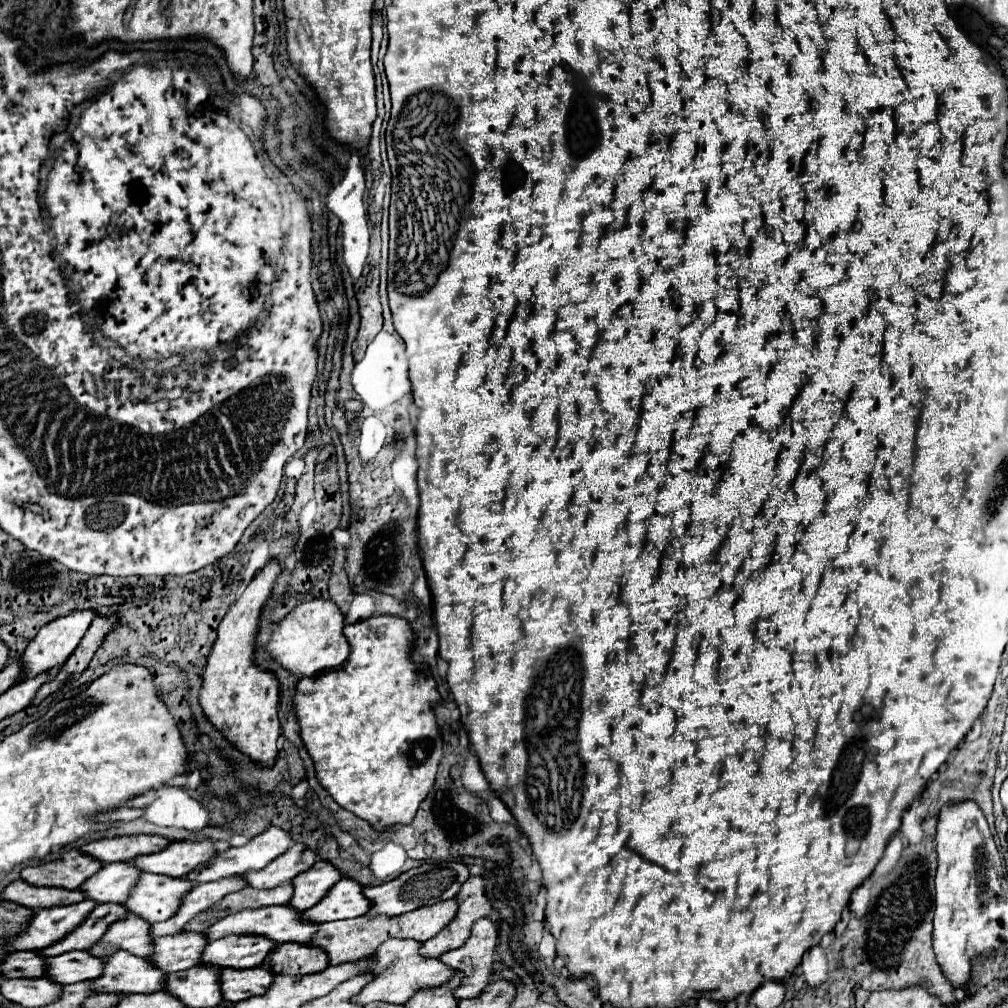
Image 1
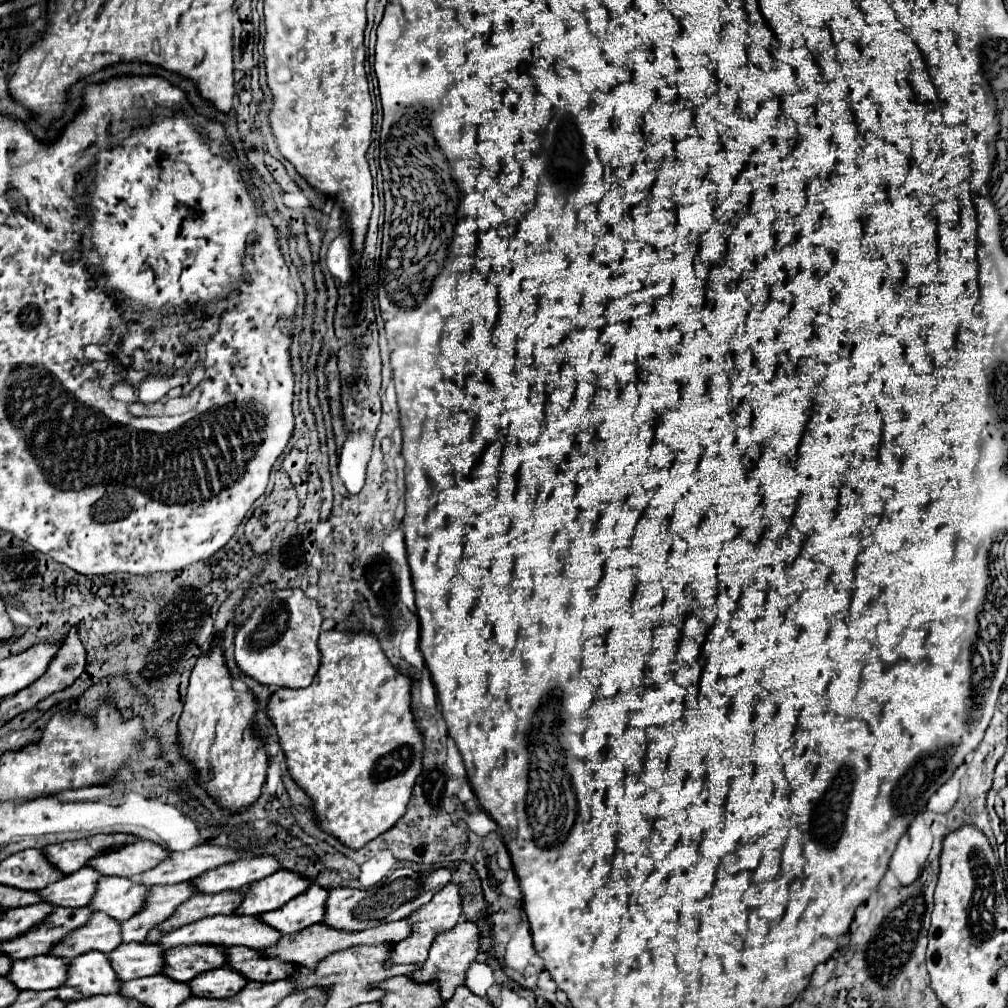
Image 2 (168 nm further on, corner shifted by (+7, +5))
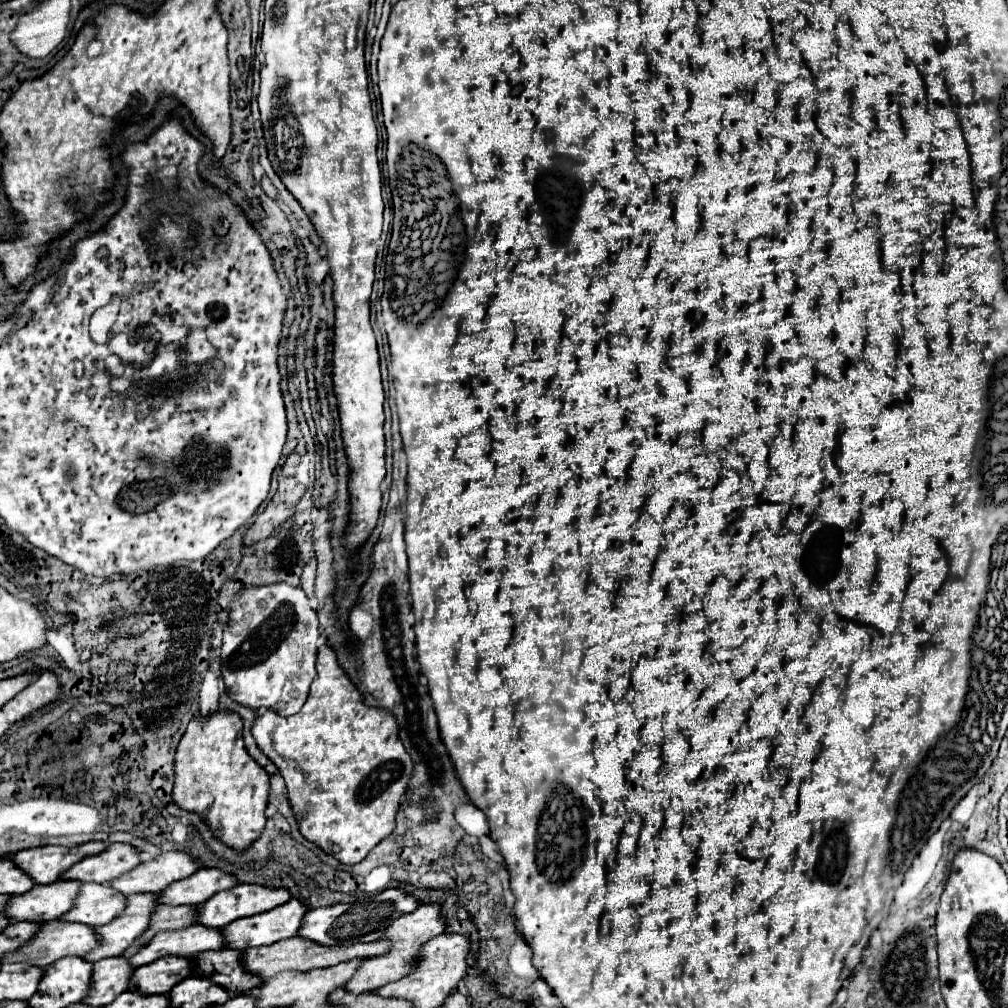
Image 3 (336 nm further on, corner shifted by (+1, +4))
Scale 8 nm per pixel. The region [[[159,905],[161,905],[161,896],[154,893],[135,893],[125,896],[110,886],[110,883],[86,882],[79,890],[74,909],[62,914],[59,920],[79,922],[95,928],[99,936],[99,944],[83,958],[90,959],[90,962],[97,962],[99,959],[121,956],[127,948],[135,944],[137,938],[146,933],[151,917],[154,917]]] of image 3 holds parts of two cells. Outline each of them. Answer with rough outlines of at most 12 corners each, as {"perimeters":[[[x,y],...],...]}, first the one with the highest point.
{"perimeters":[[[86,882],[59,920],[99,927],[122,914],[126,896]],[[154,893],[126,896],[122,914],[94,926],[90,962],[121,956],[149,927],[161,905]]]}

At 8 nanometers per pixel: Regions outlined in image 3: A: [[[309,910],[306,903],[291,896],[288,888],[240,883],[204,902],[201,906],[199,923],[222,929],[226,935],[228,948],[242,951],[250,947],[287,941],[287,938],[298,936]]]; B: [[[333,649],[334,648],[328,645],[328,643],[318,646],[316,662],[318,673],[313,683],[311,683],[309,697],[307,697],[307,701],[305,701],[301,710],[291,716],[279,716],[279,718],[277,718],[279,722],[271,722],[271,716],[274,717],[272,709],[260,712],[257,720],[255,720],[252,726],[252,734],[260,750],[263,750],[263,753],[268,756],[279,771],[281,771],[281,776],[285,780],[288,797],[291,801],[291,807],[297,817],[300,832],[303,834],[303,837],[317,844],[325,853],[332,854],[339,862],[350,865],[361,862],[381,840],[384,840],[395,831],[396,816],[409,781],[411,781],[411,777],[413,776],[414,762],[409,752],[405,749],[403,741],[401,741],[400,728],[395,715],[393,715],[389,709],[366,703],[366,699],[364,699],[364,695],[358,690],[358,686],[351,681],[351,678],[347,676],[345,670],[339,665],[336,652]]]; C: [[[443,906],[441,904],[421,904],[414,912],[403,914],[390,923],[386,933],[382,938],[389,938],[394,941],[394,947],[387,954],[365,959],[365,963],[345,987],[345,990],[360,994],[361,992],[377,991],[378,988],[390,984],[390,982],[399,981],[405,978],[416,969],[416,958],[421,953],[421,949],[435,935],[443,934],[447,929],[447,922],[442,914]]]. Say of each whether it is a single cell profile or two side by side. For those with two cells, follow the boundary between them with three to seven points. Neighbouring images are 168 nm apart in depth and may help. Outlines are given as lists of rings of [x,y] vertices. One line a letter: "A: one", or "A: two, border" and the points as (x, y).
A: two, border (292, 897), (267, 911), (239, 917), (221, 928)
B: one
C: one

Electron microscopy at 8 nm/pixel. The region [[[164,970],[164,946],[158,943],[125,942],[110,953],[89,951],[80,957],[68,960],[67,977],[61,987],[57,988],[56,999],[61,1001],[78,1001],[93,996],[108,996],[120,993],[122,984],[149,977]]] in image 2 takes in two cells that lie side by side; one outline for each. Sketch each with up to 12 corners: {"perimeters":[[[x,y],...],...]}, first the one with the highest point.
{"perimeters":[[[125,942],[106,957],[121,984],[164,970],[164,946]],[[105,953],[68,960],[56,999],[78,1001],[120,993]]]}

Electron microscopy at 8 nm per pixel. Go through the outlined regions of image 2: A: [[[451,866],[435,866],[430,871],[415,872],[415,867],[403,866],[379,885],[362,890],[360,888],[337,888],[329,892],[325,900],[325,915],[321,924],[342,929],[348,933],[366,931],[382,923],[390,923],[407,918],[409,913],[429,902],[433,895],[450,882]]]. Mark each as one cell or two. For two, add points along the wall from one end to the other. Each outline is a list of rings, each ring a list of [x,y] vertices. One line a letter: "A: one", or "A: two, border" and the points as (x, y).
A: one

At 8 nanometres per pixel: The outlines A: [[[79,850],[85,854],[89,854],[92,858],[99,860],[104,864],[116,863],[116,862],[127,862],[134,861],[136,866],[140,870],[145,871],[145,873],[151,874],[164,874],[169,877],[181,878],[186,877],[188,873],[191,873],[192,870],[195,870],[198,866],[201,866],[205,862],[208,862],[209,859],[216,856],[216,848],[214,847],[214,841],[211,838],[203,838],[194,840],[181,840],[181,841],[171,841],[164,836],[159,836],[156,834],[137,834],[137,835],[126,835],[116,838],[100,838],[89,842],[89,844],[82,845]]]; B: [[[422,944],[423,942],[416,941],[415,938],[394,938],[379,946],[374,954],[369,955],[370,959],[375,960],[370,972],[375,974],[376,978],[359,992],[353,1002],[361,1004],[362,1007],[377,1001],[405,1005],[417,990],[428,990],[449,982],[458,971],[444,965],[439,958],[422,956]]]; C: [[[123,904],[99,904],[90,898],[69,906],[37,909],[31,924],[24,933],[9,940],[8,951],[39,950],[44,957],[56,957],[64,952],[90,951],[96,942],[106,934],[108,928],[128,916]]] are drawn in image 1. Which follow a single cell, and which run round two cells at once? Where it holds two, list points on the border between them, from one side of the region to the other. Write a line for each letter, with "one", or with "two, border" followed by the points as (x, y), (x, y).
A: two, border (172, 841), (159, 851), (145, 853), (136, 856), (132, 860)
B: one
C: two, border (99, 905), (96, 905), (73, 930), (58, 941), (48, 945), (42, 952)

